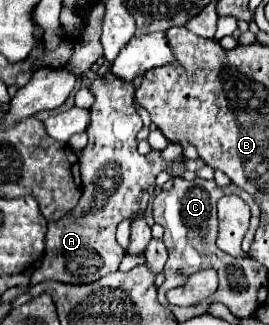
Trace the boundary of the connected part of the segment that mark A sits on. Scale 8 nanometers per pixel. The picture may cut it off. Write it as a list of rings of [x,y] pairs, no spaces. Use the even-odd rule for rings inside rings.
[[[108,69],[92,81],[90,91],[94,95],[94,103],[90,107],[92,121],[86,129],[88,145],[80,157],[82,197],[78,201],[78,213],[68,213],[58,223],[48,223],[44,259],[40,269],[32,273],[30,285],[48,279],[84,285],[118,271],[124,257],[124,251],[114,237],[118,223],[144,213],[160,171],[166,167],[170,167],[176,175],[186,171],[182,167],[184,157],[166,163],[162,161],[160,151],[152,151],[148,155],[140,155],[136,151],[136,135],[142,129],[142,119],[134,107],[134,83],[126,83],[116,75],[110,75]]]

